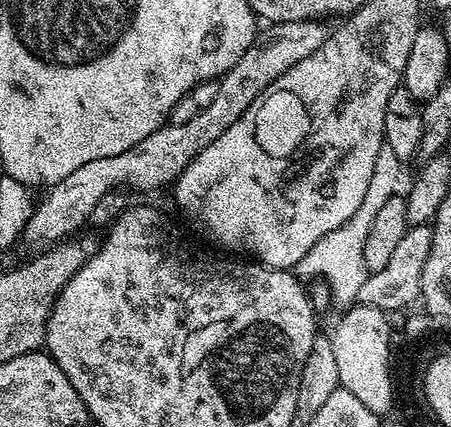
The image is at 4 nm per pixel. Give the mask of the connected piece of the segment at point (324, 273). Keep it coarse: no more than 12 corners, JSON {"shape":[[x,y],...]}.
{"shape":[[385,145],[358,212],[294,267],[327,285],[340,308],[368,279],[366,236],[386,200],[412,185]]}

